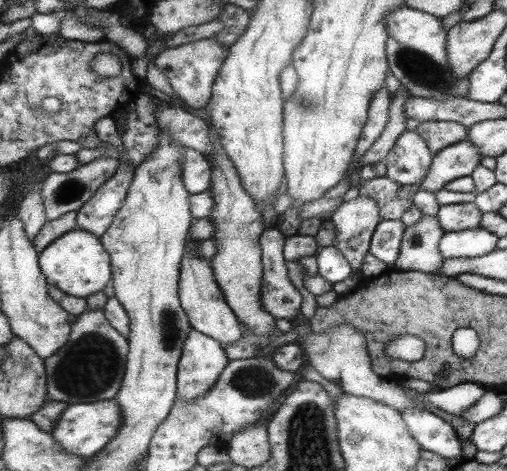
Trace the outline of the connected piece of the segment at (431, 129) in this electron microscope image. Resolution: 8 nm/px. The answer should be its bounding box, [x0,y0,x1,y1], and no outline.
[415,121,467,154]

